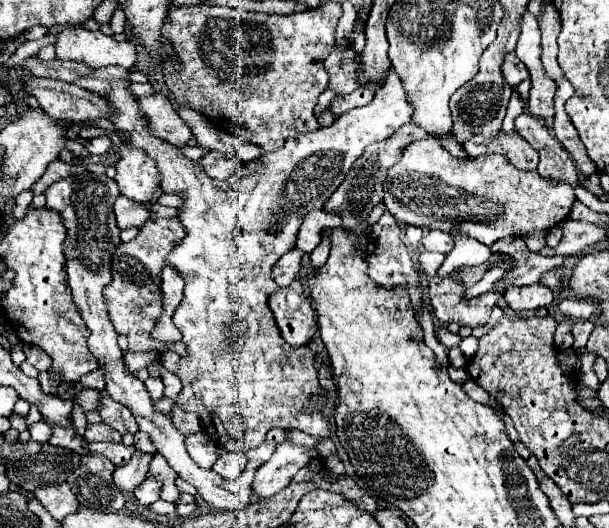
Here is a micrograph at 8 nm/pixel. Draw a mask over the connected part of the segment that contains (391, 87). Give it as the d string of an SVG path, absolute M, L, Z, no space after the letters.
M38 55L26 57L22 67L24 67L28 73L32 73L34 77L60 79L60 81L64 81L64 83L78 85L78 87L82 87L82 89L86 89L86 91L90 91L90 93L96 93L96 95L104 97L104 99L108 101L108 105L114 107L114 113L110 113L108 119L110 119L118 129L130 131L130 135L132 135L130 141L132 141L134 145L142 147L150 157L154 157L156 167L158 167L158 173L160 173L160 185L164 187L164 191L166 191L166 193L184 191L184 205L180 207L180 221L182 221L182 225L184 225L184 229L186 229L186 239L184 239L178 247L174 247L174 251L166 257L166 263L170 263L174 269L178 269L180 275L182 275L182 279L186 281L186 285L184 285L184 299L180 301L180 305L178 305L176 311L174 311L174 325L182 331L182 343L188 347L188 355L180 357L180 363L178 363L178 365L180 365L178 377L180 377L184 389L182 389L182 393L178 395L178 399L174 399L174 401L180 403L186 411L196 411L198 417L202 419L202 429L204 429L220 447L226 447L228 451L246 451L248 447L258 447L258 445L264 441L266 433L268 433L270 429L276 429L276 427L280 427L280 429L288 429L288 427L290 427L290 429L300 429L300 431L304 431L304 433L308 433L308 435L312 435L312 437L328 437L331 431L331 424L321 413L302 415L302 407L306 405L306 399L308 399L314 391L318 391L316 359L314 359L314 353L310 351L308 345L290 347L290 345L286 343L286 339L282 337L282 333L280 333L280 329L278 329L278 325L276 325L276 321L274 321L272 311L268 309L268 295L270 295L270 291L276 291L276 287L278 287L276 281L274 281L274 277L272 277L272 267L276 265L276 261L278 261L286 251L290 251L290 249L296 245L296 235L298 235L298 229L300 229L300 225L302 225L302 221L304 221L304 215L306 215L308 211L316 211L316 209L322 209L322 207L324 207L326 199L336 191L336 187L338 187L338 185L342 183L342 179L346 177L346 173L348 173L348 169L352 167L354 159L358 159L358 155L362 155L362 151L364 151L370 143L376 143L376 141L382 141L382 139L390 137L398 127L402 127L404 123L410 121L410 117L412 117L412 113L414 113L414 105L408 101L408 93L406 93L406 89L404 89L402 79L400 79L396 73L390 73L388 79L386 79L386 83L378 89L378 93L376 93L376 97L374 97L374 101L372 101L370 105L352 109L352 111L348 111L348 113L344 113L344 115L340 115L340 117L336 117L336 121L334 121L330 127L322 127L322 129L316 129L316 131L312 131L312 133L302 133L302 135L298 135L298 137L286 139L286 143L284 143L284 147L282 147L280 151L264 153L260 159L246 163L246 165L242 167L242 171L236 173L236 177L232 177L232 179L240 179L240 181L218 181L218 179L208 177L206 171L202 169L202 165L198 165L198 161L184 157L184 155L182 155L182 149L174 147L172 143L166 143L166 141L160 139L160 137L154 137L154 133L152 133L150 127L148 127L148 119L142 115L142 111L140 111L140 107L138 107L136 95L130 91L130 79L128 79L128 73L130 73L130 71L128 71L128 69L118 67L118 65L108 65L108 67L94 69L94 67L82 63L82 61L62 61L62 59L42 61Z

